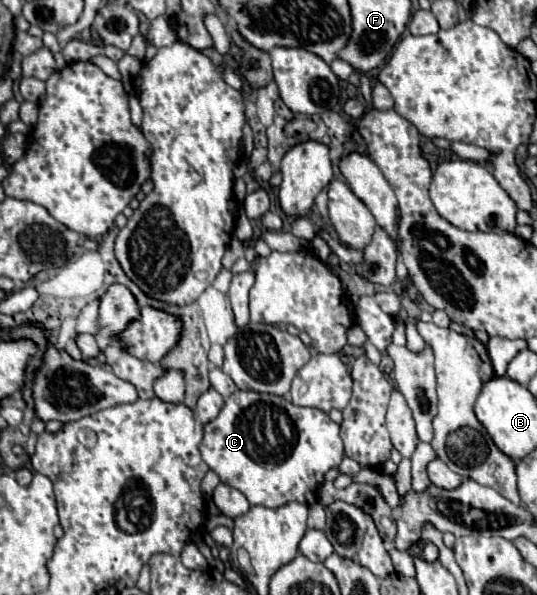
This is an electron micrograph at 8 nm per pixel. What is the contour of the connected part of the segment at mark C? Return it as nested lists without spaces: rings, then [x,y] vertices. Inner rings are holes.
[[[235,391],[225,399],[221,413],[205,425],[205,437],[199,445],[203,461],[213,469],[221,483],[239,489],[251,505],[279,507],[289,501],[313,505],[315,489],[323,483],[329,469],[339,467],[343,461],[343,441],[339,437],[339,425],[329,419],[327,413],[313,407],[297,407],[289,399],[257,391]]]

